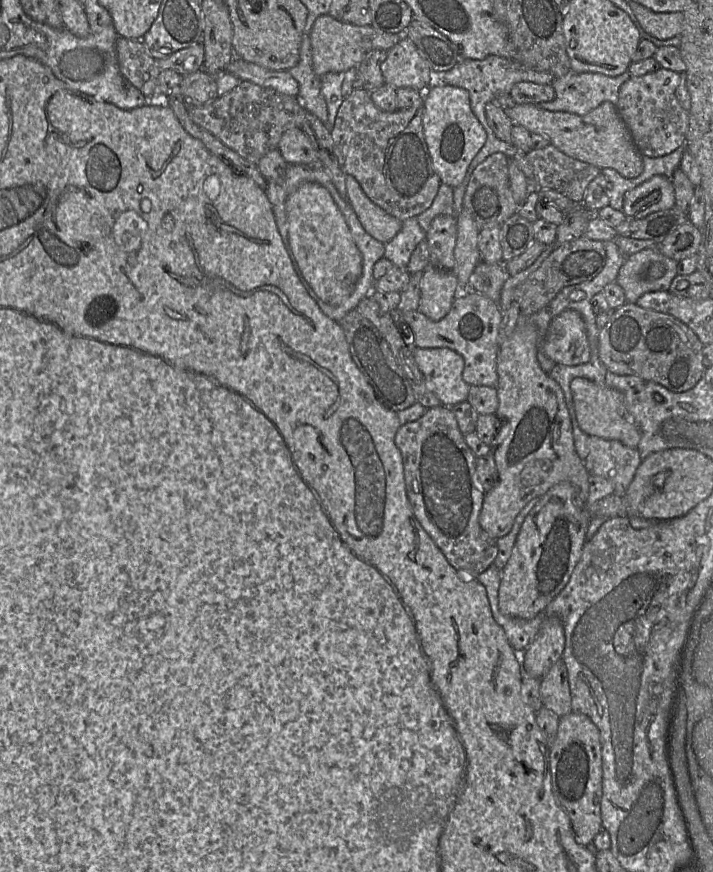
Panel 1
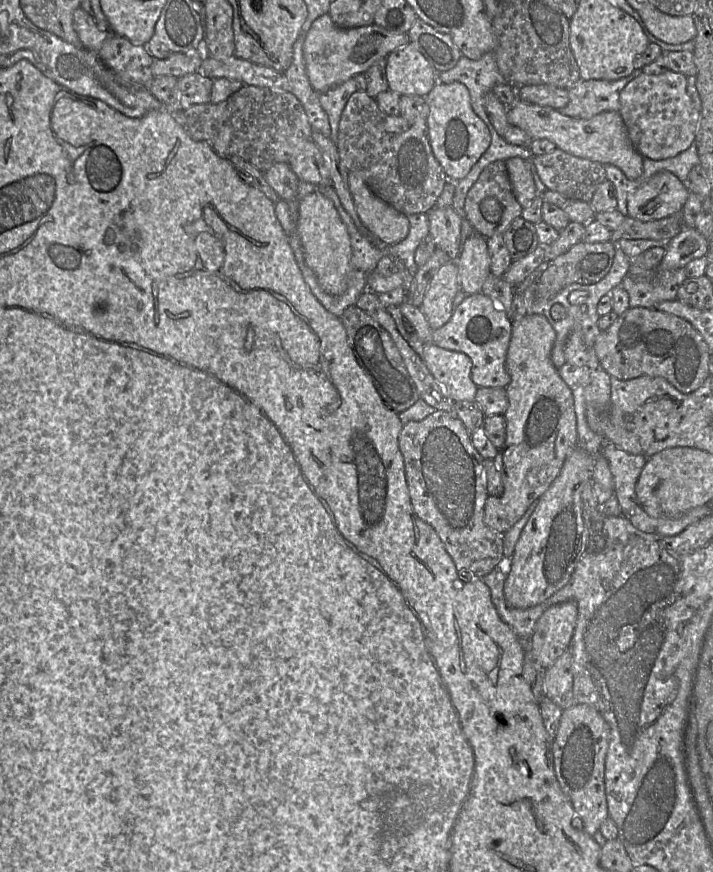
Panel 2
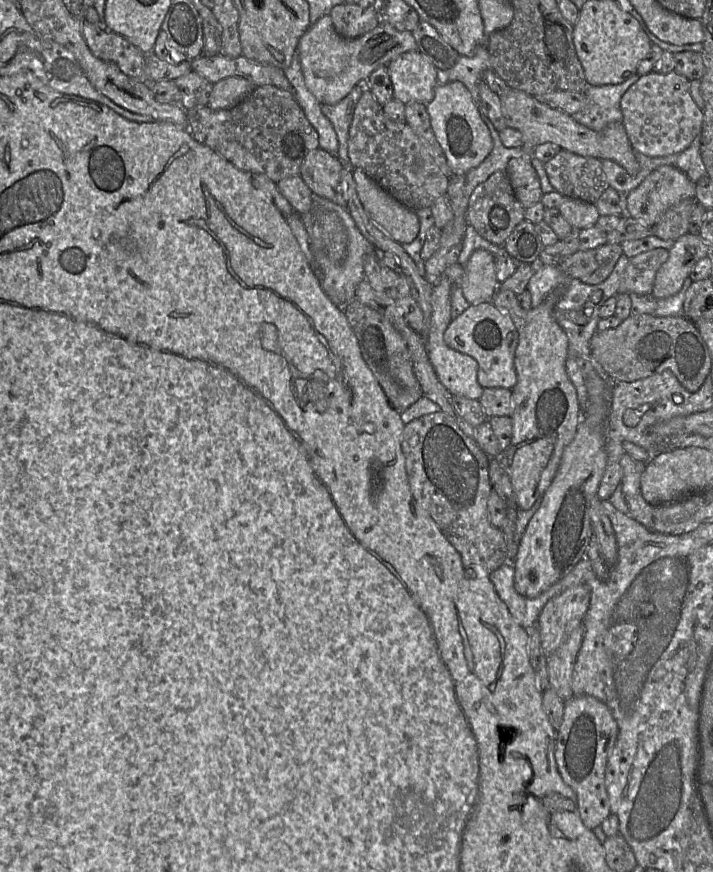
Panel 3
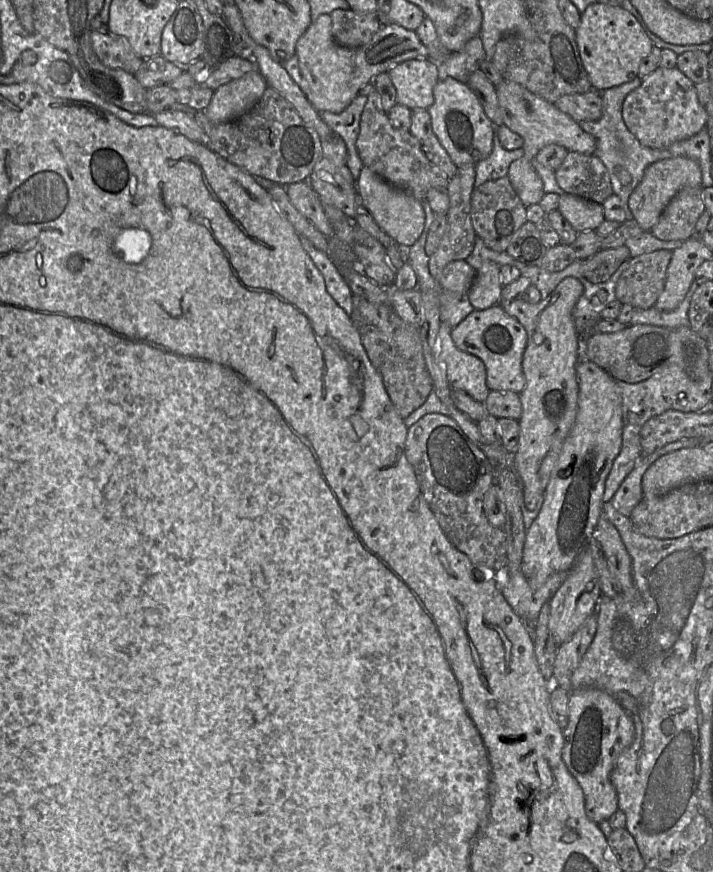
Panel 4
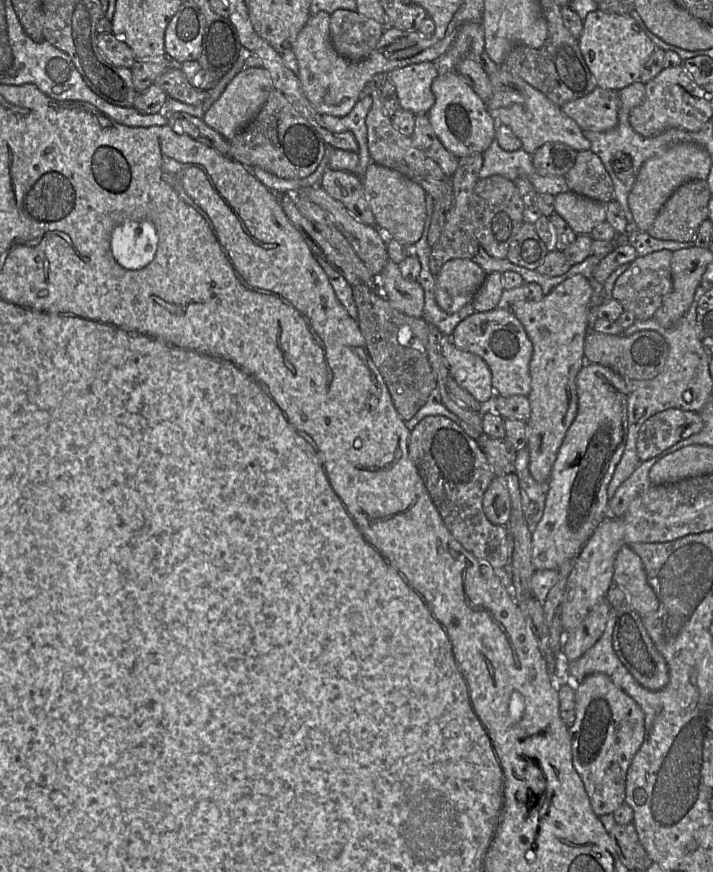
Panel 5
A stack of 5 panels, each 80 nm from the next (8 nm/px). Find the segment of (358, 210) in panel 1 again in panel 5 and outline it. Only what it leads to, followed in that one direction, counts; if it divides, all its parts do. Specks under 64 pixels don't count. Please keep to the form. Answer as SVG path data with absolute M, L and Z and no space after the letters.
M373 162L367 166L361 180L377 228L386 238L413 246L421 238L426 220L425 191L422 187L400 173Z

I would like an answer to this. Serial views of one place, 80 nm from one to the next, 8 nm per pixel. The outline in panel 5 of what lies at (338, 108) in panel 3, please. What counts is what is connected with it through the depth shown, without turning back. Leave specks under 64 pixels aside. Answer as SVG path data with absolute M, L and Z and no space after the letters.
M366 95L359 99L352 110L343 117L332 115L322 115L323 122L334 133L351 132L358 144L359 162L355 169L355 174L359 179L364 177L367 166L371 163L371 157L367 144L366 116L373 102L372 95Z

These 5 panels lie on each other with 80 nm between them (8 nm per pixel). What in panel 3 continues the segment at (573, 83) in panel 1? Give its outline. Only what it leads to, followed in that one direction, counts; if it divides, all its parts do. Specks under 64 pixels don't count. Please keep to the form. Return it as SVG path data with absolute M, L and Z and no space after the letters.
M634 74L620 84L588 85L583 92L587 99L585 108L571 117L594 131L601 131L611 123L623 122L621 97L631 85L638 81L639 77Z

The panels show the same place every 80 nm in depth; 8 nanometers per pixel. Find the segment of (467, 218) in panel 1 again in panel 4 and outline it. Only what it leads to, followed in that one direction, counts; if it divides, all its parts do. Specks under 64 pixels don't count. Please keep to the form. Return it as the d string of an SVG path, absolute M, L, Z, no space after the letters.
M484 261L476 270L474 282L467 292L468 300L475 310L484 310L500 303L503 285L499 268L492 261Z

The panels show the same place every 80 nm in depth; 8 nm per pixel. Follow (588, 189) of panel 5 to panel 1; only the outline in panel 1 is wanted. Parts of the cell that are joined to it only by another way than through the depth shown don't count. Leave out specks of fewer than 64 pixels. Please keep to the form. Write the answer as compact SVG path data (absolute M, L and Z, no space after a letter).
M552 144L530 150L526 154L533 165L535 179L541 189L561 193L575 203L582 203L589 183L602 170L596 166L573 159Z

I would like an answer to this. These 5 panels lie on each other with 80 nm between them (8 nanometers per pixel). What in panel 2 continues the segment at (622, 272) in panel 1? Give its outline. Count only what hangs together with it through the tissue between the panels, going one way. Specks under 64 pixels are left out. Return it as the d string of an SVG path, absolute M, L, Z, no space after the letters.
M655 269L651 278L633 279L626 275L621 286L629 295L629 307L643 307L656 309L656 305L663 301L677 299L680 285L690 277L685 274L685 269L659 270Z

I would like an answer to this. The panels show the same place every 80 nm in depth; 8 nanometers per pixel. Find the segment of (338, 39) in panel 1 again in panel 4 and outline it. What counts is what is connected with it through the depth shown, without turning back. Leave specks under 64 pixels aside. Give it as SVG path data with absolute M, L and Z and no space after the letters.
M327 13L321 14L312 21L306 31L296 43L296 55L298 57L301 72L300 87L307 99L317 111L329 111L341 113L358 95L361 87L371 81L376 75L389 72L395 65L410 59L428 58L428 49L420 41L414 30L408 30L397 24L382 25L371 41L358 48L348 48L340 45L332 34L332 19Z

